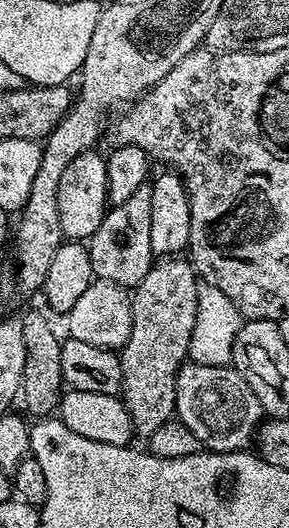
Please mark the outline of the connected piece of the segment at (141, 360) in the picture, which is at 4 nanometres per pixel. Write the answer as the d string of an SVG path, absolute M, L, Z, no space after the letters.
M164 256L153 261L150 272L146 272L146 276L131 291L130 340L126 340L126 344L118 351L122 364L122 388L119 397L124 401L137 435L153 434L161 424L173 421L176 412L176 374L188 358L194 320L198 316L200 287L201 283L196 271L192 269L191 261L180 256Z

